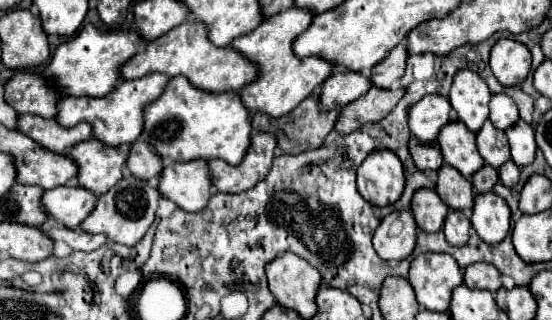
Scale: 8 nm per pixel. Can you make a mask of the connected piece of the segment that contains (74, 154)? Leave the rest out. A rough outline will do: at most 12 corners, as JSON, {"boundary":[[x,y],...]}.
{"boundary":[[88,139],[70,151],[78,183],[102,195],[124,175],[130,145]]}

